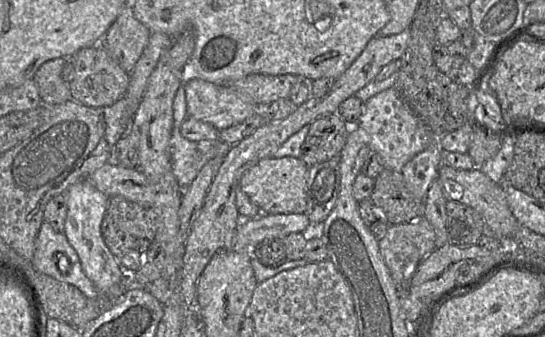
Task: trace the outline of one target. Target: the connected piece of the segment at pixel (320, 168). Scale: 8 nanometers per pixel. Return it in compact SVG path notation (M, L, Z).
M340 155L309 166L305 215L317 230L329 217L340 191Z

